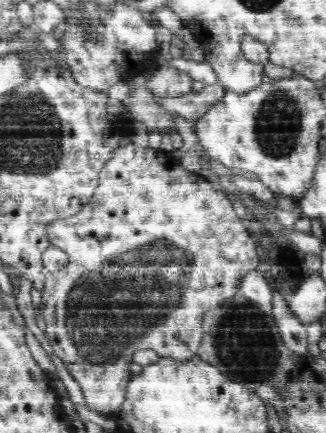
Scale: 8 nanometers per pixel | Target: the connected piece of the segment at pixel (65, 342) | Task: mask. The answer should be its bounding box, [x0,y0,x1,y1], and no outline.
[40,140,260,416]

